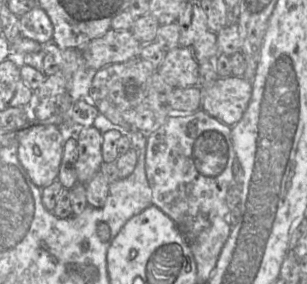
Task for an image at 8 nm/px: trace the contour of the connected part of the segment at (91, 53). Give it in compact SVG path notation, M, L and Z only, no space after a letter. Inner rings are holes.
M109 29L79 50L85 66L91 71L96 71L111 64L140 57L142 46L131 30Z

